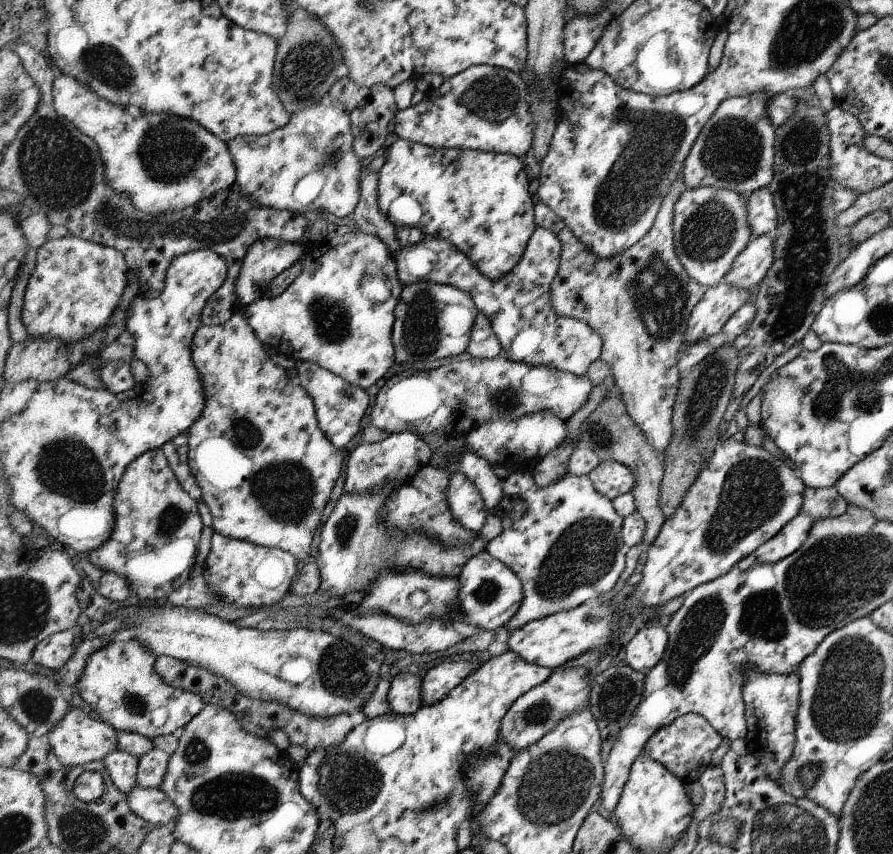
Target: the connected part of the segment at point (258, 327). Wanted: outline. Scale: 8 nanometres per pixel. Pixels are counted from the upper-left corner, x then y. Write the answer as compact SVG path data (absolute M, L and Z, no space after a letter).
M356 229L343 236L308 242L302 260L300 276L280 296L262 297L241 306L241 314L267 348L274 347L296 362L319 364L354 386L366 389L376 384L395 364L396 357L392 332L394 321L397 320L396 306L400 304L404 284L399 278L394 252L377 235Z

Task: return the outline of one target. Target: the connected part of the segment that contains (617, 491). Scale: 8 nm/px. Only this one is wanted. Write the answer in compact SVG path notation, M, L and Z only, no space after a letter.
M612 459L602 460L590 472L589 477L597 490L611 501L616 497L632 492L638 482L634 470L631 470L624 463Z

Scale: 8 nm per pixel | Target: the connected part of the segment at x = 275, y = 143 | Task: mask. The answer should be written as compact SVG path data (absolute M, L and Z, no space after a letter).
M326 94L326 96L315 105L299 110L297 113L292 113L290 118L291 120L288 125L283 126L281 129L276 129L270 134L236 137L233 141L228 142L234 157L234 162L236 163L235 183L240 187L240 193L248 195L249 199L255 205L278 210L289 210L293 213L304 214L311 210L320 210L320 208L328 210L328 212L339 217L348 216L348 214L352 214L352 212L354 213L361 200L361 174L363 169L362 166L360 166L361 158L353 151L353 131L349 114L345 111L344 105L332 103L328 94Z

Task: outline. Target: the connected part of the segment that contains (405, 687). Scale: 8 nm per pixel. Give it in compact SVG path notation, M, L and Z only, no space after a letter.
M399 673L390 679L387 694L389 710L394 715L411 715L420 706L423 706L423 698L420 698L420 676L408 676L408 673Z

